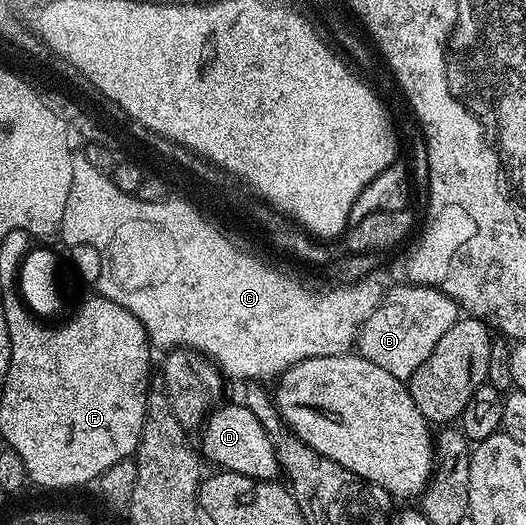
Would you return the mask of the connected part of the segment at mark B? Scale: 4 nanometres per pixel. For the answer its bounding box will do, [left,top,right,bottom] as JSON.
[355,286,459,381]

